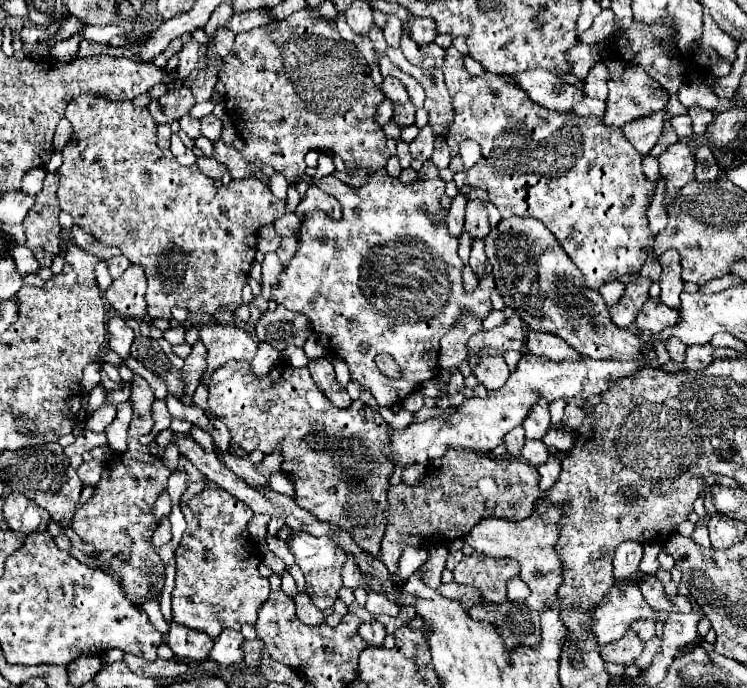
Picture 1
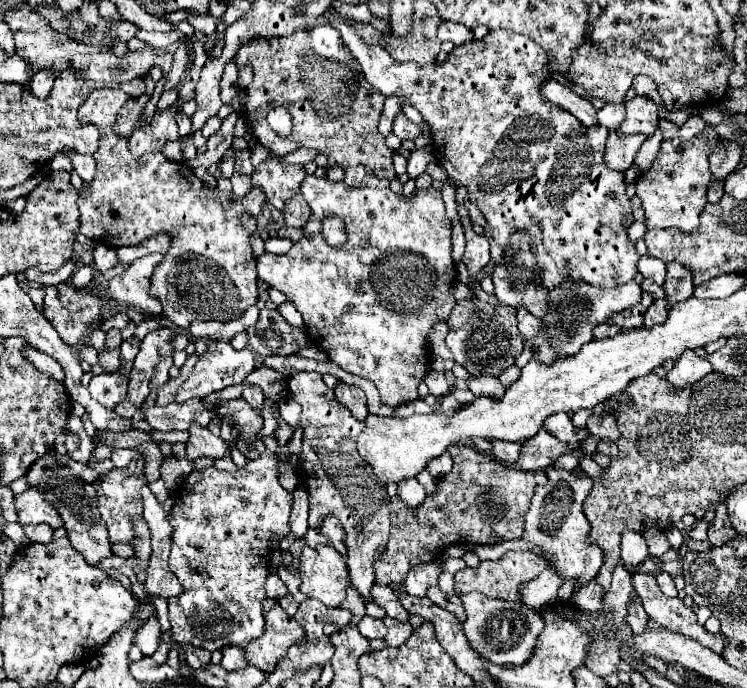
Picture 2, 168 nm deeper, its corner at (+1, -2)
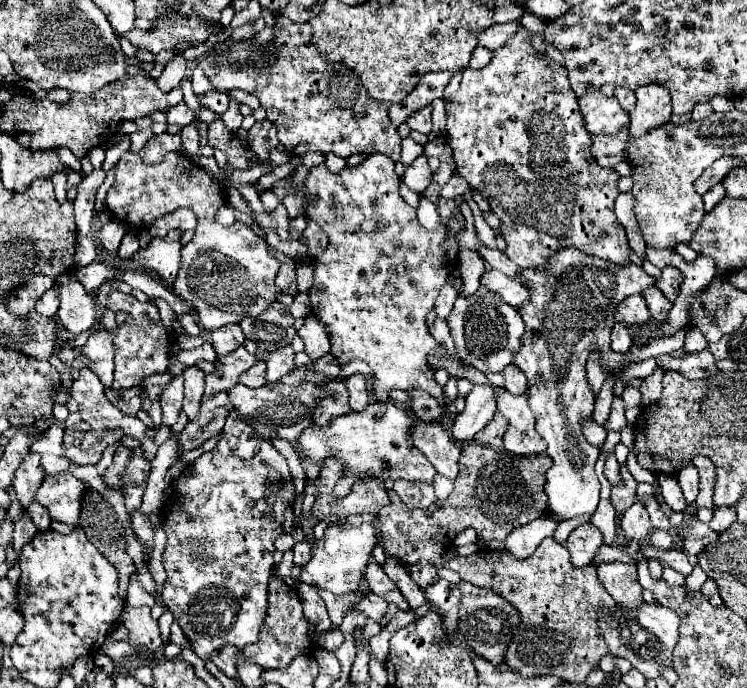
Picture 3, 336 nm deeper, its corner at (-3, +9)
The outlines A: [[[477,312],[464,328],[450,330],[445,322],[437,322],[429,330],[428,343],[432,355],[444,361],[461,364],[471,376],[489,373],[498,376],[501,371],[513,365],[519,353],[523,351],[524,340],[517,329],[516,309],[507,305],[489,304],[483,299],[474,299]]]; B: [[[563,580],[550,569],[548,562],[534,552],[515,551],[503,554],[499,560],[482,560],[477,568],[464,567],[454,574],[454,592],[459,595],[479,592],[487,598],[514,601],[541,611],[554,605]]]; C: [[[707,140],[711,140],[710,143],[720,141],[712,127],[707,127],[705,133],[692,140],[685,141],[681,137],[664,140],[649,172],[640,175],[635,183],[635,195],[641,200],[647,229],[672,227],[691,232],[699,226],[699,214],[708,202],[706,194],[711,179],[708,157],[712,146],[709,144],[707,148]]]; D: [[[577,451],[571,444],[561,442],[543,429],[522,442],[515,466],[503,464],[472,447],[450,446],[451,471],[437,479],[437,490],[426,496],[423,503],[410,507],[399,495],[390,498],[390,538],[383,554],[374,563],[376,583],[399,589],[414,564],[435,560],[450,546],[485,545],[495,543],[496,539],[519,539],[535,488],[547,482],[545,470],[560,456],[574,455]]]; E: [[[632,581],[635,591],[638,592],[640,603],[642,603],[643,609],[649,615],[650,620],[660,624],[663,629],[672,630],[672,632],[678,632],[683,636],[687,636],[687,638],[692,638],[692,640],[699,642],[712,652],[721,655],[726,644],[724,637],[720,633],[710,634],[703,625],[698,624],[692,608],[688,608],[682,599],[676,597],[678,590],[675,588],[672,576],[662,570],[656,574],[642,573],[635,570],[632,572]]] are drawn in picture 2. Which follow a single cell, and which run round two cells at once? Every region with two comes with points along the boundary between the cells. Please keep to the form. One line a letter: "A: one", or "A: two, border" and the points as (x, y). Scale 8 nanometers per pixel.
A: two, border (450, 331), (445, 337), (445, 346), (454, 360)
B: two, border (548, 567), (541, 573), (524, 581), (518, 587), (517, 593), (521, 601)
C: one
D: two, border (515, 466), (522, 469), (544, 470)
E: two, border (656, 574), (655, 579), (659, 589), (665, 595), (675, 597)

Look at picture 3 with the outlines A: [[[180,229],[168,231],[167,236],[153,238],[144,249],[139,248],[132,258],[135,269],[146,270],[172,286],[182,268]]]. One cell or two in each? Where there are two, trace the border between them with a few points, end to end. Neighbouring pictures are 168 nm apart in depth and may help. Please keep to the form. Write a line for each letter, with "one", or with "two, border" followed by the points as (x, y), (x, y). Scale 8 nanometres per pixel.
A: one

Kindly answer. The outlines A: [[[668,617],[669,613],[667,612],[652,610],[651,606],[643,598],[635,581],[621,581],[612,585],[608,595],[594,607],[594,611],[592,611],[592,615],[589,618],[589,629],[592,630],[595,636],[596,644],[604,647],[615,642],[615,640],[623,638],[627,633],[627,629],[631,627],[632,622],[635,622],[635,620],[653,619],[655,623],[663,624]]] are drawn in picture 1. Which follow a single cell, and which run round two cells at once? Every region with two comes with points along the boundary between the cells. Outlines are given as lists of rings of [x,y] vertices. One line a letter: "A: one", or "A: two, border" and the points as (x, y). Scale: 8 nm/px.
A: one

